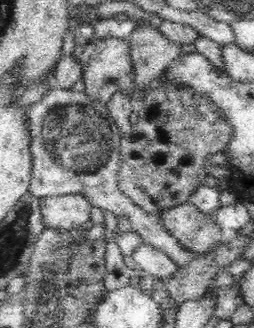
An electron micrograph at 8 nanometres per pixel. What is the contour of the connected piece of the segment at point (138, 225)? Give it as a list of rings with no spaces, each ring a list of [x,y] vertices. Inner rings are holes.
[[[58,86],[42,97],[42,100],[32,103],[22,112],[22,119],[28,132],[30,140],[30,154],[33,162],[33,173],[31,176],[30,192],[36,196],[62,196],[65,194],[83,194],[92,205],[100,209],[109,209],[117,216],[127,217],[132,230],[138,232],[144,242],[167,252],[180,266],[186,266],[194,257],[194,254],[186,251],[176,241],[174,235],[170,234],[164,225],[158,223],[159,216],[144,213],[140,207],[136,207],[130,199],[122,195],[116,183],[116,172],[120,162],[120,146],[124,136],[120,125],[110,116],[106,104],[92,100],[84,91],[78,92],[71,88]]]

